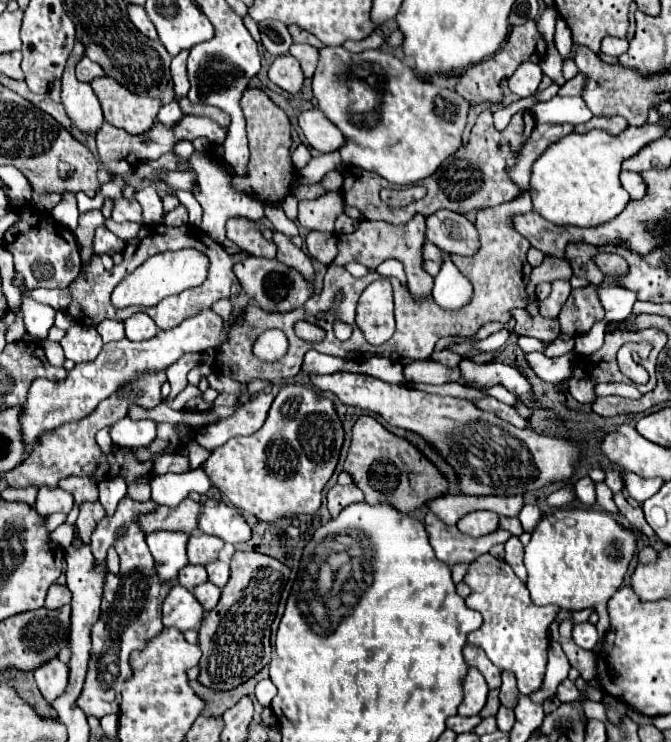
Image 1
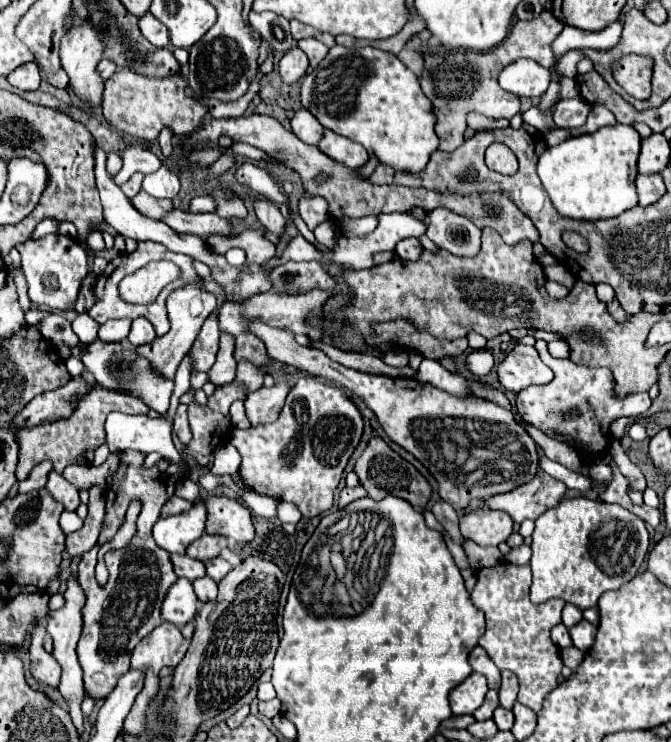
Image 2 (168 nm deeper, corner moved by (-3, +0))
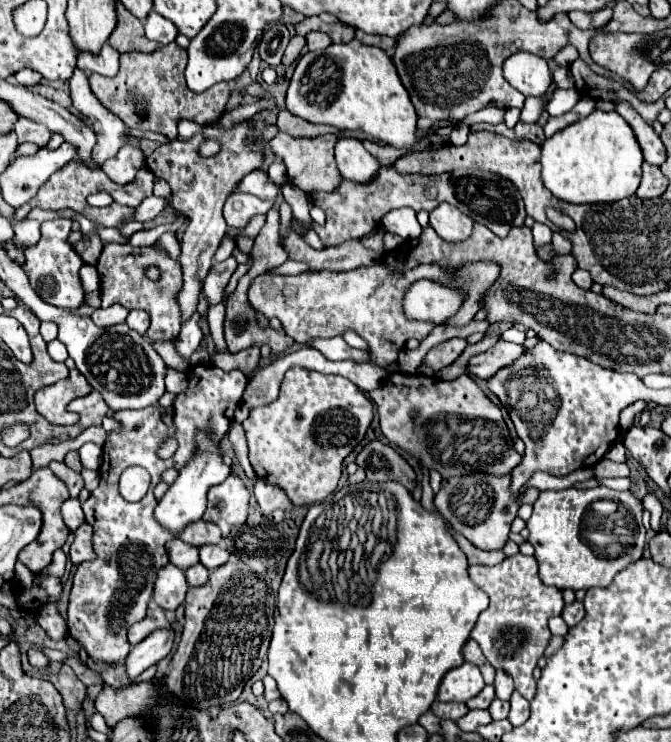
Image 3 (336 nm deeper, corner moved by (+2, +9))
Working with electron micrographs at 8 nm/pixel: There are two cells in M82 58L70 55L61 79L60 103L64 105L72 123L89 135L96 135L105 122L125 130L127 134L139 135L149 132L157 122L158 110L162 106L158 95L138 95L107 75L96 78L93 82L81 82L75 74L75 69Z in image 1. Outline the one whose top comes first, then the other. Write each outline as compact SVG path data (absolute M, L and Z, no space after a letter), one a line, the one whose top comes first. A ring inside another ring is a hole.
M70 55L61 79L60 103L74 123L82 132L96 135L105 124L103 110L92 89L92 85L78 80L75 69L82 60L82 56Z
M107 75L89 83L100 101L105 122L132 135L145 134L154 127L162 106L158 95L138 95Z

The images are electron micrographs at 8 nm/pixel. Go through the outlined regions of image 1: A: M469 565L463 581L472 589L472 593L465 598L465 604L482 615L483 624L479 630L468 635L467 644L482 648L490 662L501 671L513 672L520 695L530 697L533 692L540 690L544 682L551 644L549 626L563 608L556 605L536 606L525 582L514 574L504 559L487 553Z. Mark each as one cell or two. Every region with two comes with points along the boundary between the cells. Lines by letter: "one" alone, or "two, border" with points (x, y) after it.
A: one

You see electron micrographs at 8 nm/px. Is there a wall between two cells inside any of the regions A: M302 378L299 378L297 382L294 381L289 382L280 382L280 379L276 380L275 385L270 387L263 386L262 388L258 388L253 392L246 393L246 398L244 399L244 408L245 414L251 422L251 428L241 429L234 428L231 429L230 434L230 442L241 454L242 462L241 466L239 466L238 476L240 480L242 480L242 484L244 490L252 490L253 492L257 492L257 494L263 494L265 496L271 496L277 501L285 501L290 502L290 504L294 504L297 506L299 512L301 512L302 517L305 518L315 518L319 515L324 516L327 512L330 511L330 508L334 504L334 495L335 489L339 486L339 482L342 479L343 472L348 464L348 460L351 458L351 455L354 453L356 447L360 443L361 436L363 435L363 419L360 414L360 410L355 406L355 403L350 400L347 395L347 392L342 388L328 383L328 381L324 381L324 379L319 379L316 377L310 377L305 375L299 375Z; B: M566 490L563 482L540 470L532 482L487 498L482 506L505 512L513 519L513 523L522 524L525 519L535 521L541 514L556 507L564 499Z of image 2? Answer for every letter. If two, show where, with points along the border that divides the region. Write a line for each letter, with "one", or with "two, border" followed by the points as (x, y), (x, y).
A: two, border (291, 384), (278, 416), (272, 422), (251, 427)
B: one

